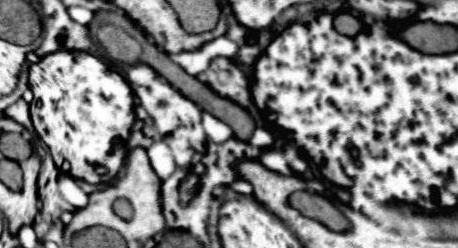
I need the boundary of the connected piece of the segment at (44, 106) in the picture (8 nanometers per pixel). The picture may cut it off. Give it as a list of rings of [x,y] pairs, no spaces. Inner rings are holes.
[[[55,51],[45,55],[39,63],[29,69],[29,87],[33,91],[31,101],[31,119],[37,135],[49,147],[55,165],[61,169],[69,161],[69,175],[83,179],[87,183],[111,183],[119,173],[127,157],[127,139],[135,123],[135,103],[133,89],[125,77],[105,65],[99,57],[85,51]],[[97,167],[103,167],[105,173],[97,173]]]

